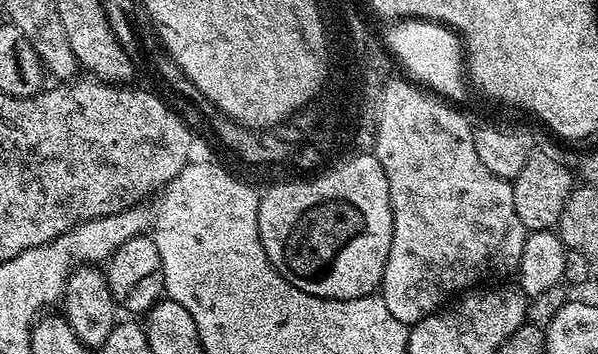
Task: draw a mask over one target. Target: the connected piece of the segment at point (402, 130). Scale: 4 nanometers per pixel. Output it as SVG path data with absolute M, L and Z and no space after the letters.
M402 79L386 83L381 130L372 136L372 153L384 169L384 177L388 177L394 210L392 245L384 265L380 294L396 321L413 325L434 314L451 297L475 285L501 280L498 279L501 275L513 276L520 265L528 232L520 217L516 217L516 205L512 205L513 182L496 177L480 161L472 123L457 111L457 106L427 93L413 81Z

